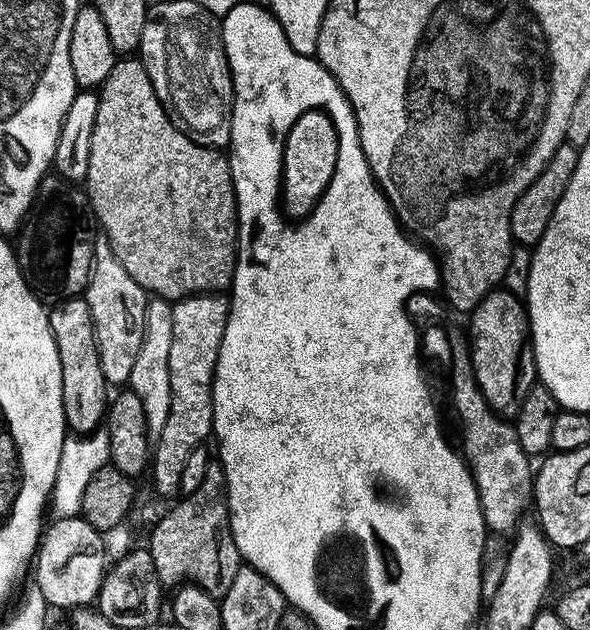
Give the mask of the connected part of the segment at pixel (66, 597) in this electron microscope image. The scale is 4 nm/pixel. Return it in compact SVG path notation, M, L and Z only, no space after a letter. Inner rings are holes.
M80 516L61 518L54 522L51 527L47 527L36 556L35 583L44 594L49 607L62 608L65 612L87 609L97 601L105 582L108 570L107 541Z

